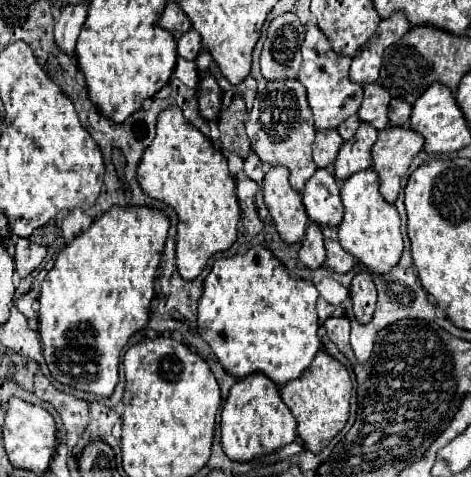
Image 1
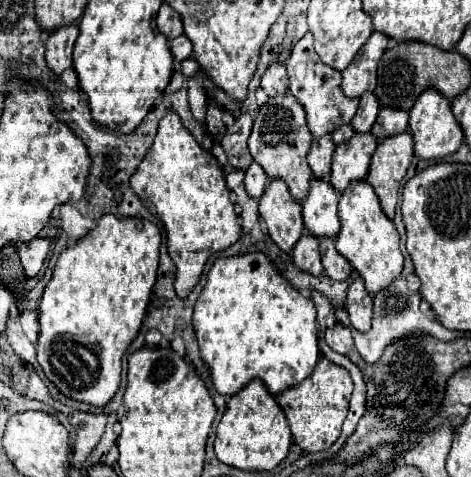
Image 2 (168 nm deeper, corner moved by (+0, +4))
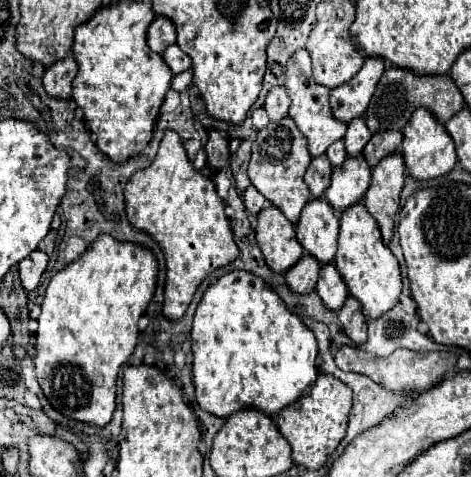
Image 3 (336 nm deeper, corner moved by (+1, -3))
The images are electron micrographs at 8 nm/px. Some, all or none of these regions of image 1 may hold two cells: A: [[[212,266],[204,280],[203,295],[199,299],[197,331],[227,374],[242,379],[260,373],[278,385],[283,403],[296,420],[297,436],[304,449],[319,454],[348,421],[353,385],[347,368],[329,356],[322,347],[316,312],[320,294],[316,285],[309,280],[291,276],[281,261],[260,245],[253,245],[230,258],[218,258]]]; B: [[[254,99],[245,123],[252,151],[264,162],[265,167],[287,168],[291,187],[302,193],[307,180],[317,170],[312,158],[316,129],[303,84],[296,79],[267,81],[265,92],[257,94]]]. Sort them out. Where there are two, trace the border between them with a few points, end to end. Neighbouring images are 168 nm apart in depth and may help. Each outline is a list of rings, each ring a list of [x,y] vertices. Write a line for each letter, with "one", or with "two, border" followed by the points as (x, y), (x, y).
A: two, border (322, 348), (314, 355), (310, 365), (299, 378), (293, 379), (279, 388)
B: one

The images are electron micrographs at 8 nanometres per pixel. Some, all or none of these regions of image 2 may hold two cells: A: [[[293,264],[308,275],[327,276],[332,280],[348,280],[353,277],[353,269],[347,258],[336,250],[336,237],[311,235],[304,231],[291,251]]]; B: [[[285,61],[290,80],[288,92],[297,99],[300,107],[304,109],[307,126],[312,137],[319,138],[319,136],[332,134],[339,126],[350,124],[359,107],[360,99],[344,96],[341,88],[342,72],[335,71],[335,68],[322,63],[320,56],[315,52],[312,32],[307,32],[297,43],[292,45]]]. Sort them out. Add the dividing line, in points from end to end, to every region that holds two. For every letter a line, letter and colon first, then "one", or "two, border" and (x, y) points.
A: two, border (318, 239), (319, 257), (324, 274)
B: one

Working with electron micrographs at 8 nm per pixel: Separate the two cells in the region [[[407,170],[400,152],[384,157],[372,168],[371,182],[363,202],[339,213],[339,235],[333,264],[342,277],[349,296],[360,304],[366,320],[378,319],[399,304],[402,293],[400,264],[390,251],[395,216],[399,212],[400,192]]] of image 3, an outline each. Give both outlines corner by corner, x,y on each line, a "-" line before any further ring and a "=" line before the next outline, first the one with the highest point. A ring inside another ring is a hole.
400,152
384,157
382,162
372,168
370,186
364,196
364,207
377,221
383,242
387,246
393,239
394,220
399,212
400,192
406,174
=
363,202
339,213
339,235
333,264
348,288
349,296
360,304
366,320
378,319
399,304
403,289
400,264
383,242
377,221
368,213

